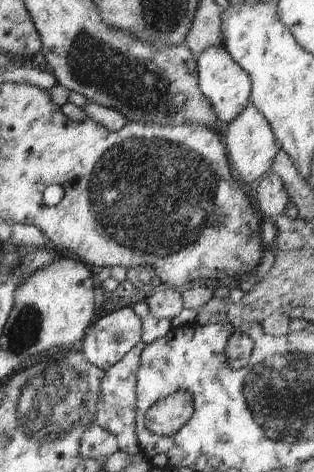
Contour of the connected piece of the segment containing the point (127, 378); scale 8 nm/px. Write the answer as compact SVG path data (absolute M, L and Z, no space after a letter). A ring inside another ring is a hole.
M138 342L129 352L111 368L105 372L101 383L100 403L97 405L97 412L94 422L108 430L117 437L119 449L130 454L139 454L140 448L135 436L136 431L136 374L140 365L140 354L146 344Z

